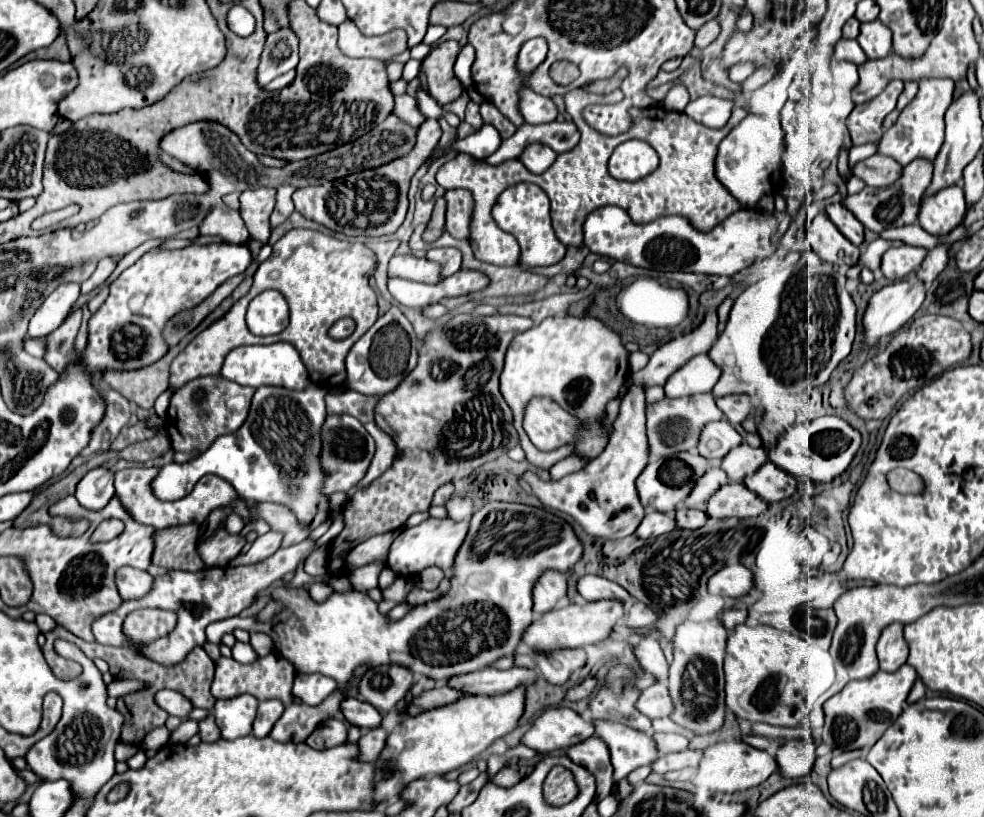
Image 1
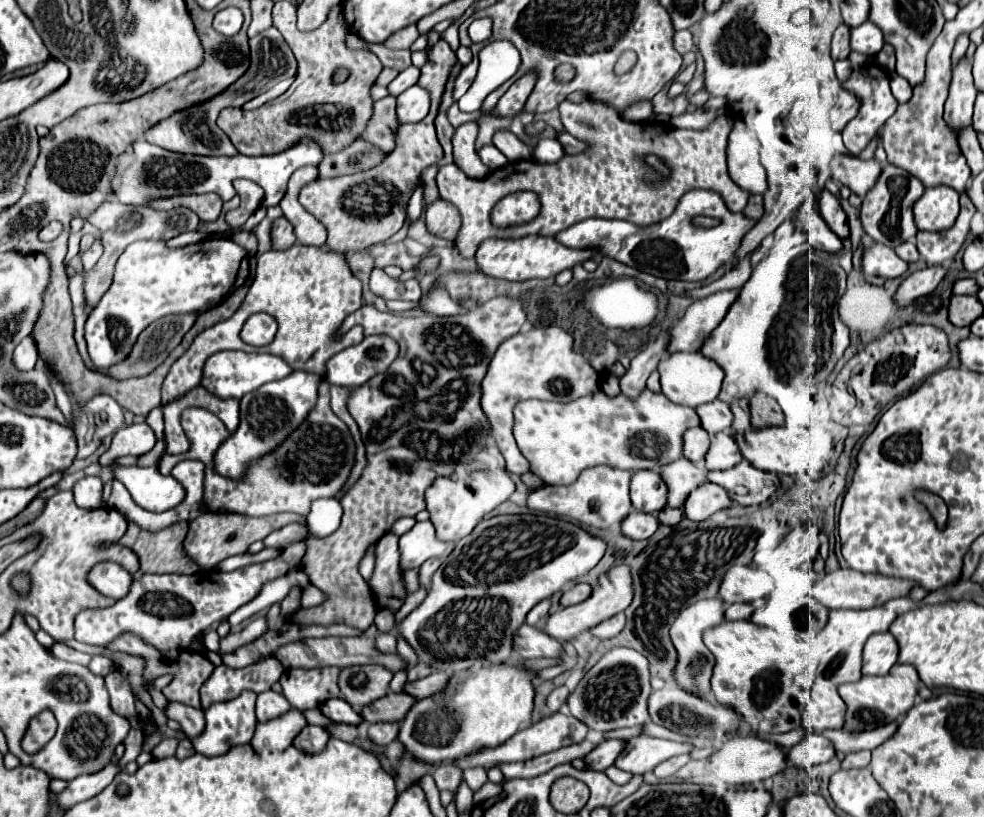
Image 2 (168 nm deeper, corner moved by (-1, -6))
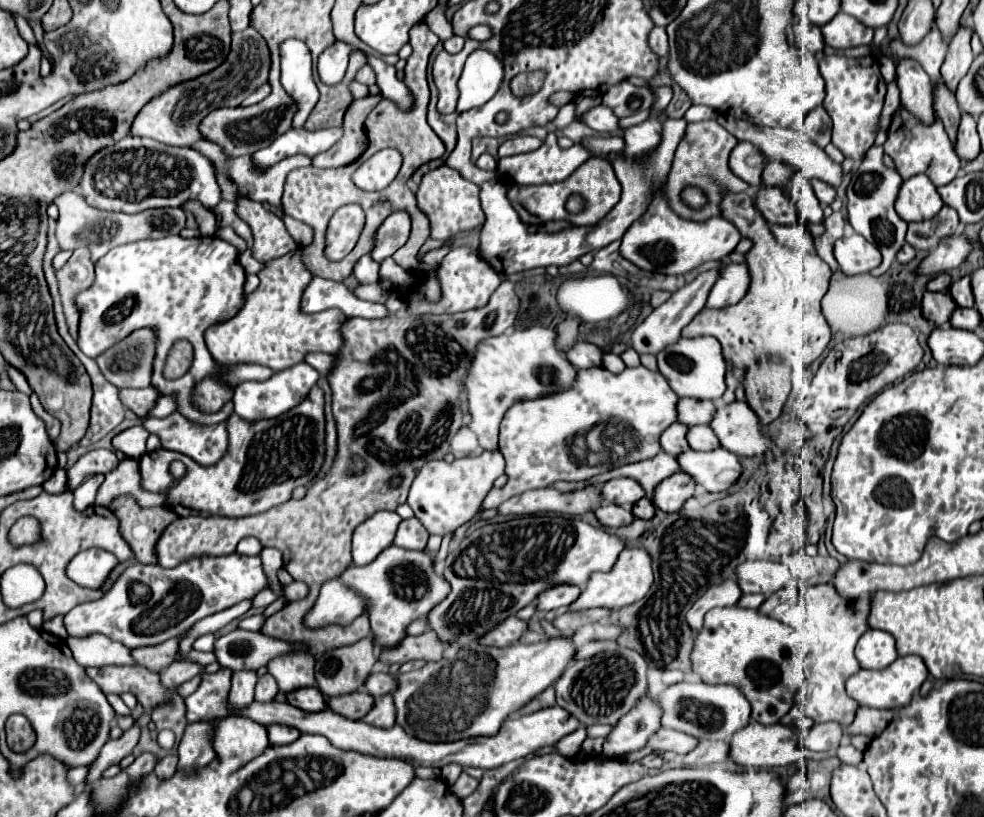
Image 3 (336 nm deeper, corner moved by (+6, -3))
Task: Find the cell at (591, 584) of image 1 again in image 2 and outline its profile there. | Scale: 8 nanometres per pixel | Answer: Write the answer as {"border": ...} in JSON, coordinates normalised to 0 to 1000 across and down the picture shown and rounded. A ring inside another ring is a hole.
{"border":[[[586,714],[586,716],[582,716],[578,723],[574,723],[574,726],[570,728],[570,741],[572,741],[572,743],[586,741],[588,736],[595,736],[595,733],[599,731],[599,726],[601,726],[601,716],[597,716],[597,714]]]}

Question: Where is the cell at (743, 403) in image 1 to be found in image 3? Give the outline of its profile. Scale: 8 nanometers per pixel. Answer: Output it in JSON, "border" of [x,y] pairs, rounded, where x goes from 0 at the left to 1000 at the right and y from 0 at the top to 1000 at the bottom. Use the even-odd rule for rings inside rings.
{"border":[[[691,487],[689,492],[689,517],[697,521],[722,519],[728,507],[728,494],[722,490],[705,490],[705,487]]]}

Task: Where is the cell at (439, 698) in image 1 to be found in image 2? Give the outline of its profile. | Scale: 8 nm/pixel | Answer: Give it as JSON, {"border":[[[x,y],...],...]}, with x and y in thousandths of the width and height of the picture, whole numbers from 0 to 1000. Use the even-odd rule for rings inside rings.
{"border":[[[393,848],[391,853],[379,858],[367,868],[367,878],[371,885],[387,885],[387,882],[410,882],[412,873],[418,868],[422,856],[412,848]]]}

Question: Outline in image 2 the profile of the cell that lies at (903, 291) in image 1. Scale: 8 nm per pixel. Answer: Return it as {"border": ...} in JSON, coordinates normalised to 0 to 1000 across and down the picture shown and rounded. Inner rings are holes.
{"border":[[[948,324],[948,327],[940,327],[936,332],[926,334],[914,351],[914,356],[910,359],[910,371],[914,378],[926,373],[930,366],[934,366],[940,359],[946,359],[956,341],[960,339],[962,327],[960,324]]]}

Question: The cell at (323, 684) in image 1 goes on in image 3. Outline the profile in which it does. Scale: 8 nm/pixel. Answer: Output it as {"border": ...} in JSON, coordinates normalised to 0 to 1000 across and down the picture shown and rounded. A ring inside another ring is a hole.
{"border":[[[291,800],[274,810],[272,823],[280,830],[285,847],[295,849],[305,842],[321,840],[321,805],[315,800]]]}

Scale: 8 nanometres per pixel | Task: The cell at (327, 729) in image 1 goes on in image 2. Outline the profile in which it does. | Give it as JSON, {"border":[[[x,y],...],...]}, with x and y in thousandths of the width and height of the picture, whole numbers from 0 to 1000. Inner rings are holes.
{"border":[[[312,887],[310,890],[312,895],[312,907],[316,909],[316,919],[326,919],[334,905],[334,900],[330,897],[330,892],[326,890],[318,890],[318,887]]]}

